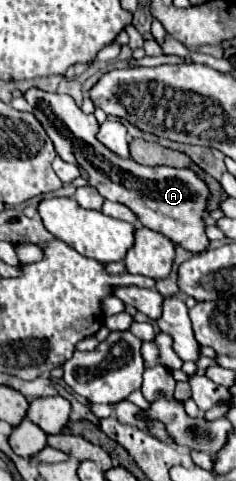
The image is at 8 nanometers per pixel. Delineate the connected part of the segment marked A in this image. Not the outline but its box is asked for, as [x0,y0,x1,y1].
[25,88,209,252]

